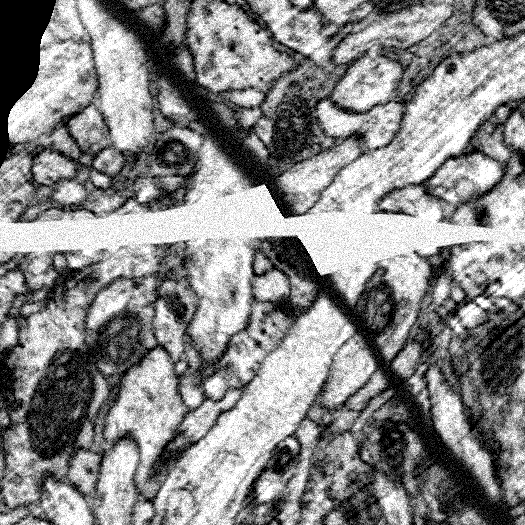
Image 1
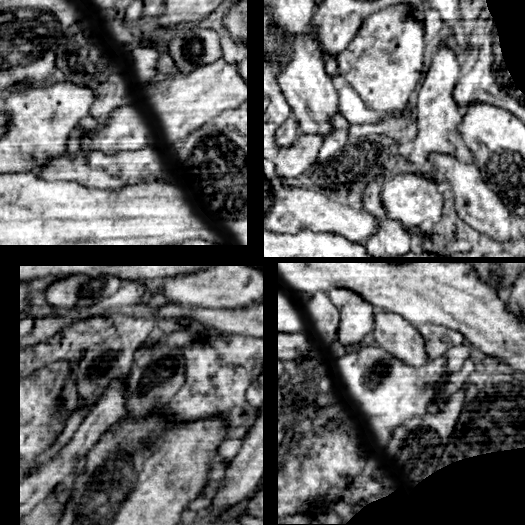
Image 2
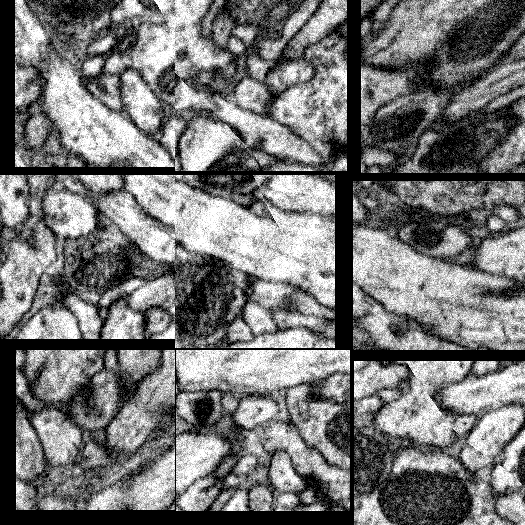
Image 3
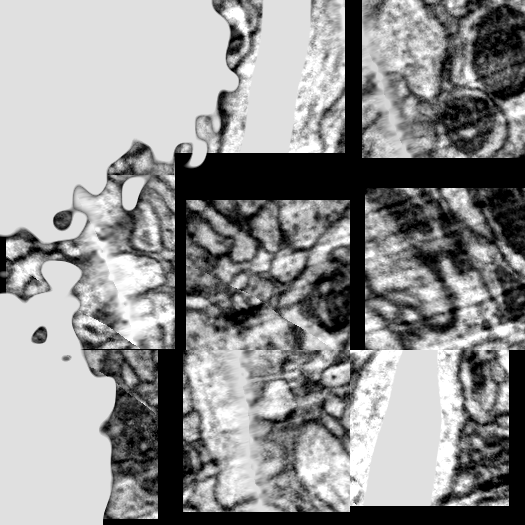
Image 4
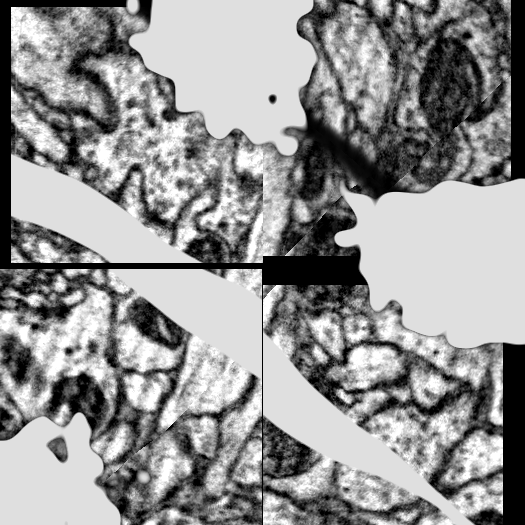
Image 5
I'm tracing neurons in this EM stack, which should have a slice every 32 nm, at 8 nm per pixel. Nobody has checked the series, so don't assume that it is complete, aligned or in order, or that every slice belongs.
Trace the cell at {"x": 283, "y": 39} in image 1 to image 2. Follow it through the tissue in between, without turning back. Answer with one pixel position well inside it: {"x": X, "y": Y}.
{"x": 439, "y": 115}

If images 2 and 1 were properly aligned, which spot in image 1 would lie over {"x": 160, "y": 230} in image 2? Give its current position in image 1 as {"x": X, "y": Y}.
{"x": 307, "y": 378}

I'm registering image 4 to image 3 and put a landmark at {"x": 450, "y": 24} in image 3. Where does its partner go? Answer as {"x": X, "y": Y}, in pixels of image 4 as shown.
{"x": 401, "y": 245}

